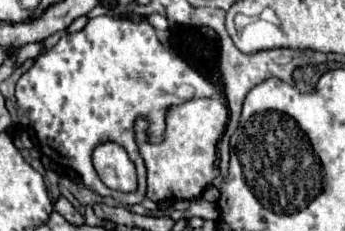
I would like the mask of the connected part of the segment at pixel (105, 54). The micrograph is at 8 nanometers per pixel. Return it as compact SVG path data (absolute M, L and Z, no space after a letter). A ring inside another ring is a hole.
M94 17L90 18L88 25L78 31L78 33L66 33L56 47L48 49L46 55L38 57L34 65L18 79L16 83L16 103L18 107L26 113L30 119L30 129L34 131L36 137L36 149L56 161L58 165L66 169L74 169L80 177L82 183L96 191L102 197L114 197L122 205L134 205L142 203L146 199L146 167L140 157L138 145L136 145L136 133L134 133L134 123L136 119L144 119L148 123L148 141L150 143L162 143L164 131L166 131L166 111L178 103L184 103L194 97L214 97L220 93L220 87L204 75L200 69L196 69L190 61L180 57L172 43L160 41L154 27L142 19L135 21L130 17ZM104 141L114 141L132 159L138 171L138 189L136 193L116 193L108 189L94 165L92 165L92 151L98 143Z

